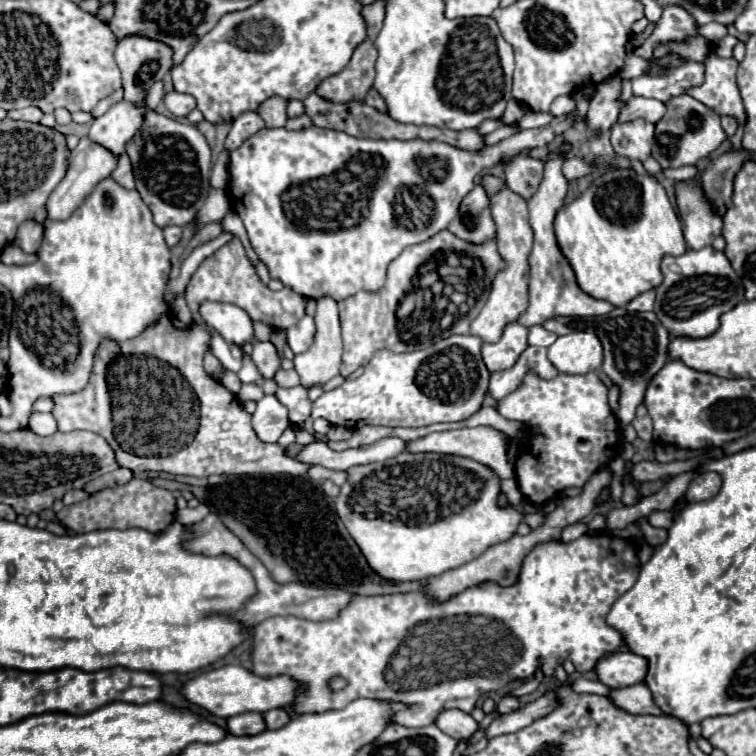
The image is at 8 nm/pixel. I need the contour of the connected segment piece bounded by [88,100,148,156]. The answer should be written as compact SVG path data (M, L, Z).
M124 100L116 102L104 116L92 122L88 136L108 148L112 154L120 156L124 154L124 144L136 136L136 130L140 130L144 114L148 114L148 108L144 104L136 106Z

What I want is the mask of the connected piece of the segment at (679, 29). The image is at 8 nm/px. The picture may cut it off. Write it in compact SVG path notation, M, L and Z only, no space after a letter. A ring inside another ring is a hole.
M666 6L660 22L656 24L652 36L638 48L634 54L642 58L652 56L652 48L658 42L668 42L668 40L684 40L688 36L696 36L696 20L680 6Z

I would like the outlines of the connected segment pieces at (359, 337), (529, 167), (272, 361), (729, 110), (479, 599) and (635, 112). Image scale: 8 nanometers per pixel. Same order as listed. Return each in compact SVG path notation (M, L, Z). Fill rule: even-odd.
M442 230L442 232L438 232L436 236L432 236L432 238L428 238L426 242L422 242L422 244L414 244L414 246L408 246L396 260L392 260L390 262L390 266L388 266L388 278L386 278L386 286L384 288L380 288L378 292L374 292L374 294L368 294L368 292L358 292L358 294L354 294L354 296L350 296L350 298L346 298L346 300L342 300L342 302L338 302L338 308L340 308L340 324L342 324L342 340L344 340L344 356L342 356L342 368L340 368L340 374L344 376L344 378L348 378L356 368L360 368L360 366L366 366L368 362L370 362L370 358L372 358L372 354L376 352L376 350L380 350L380 348L388 348L388 350L392 350L392 352L396 352L396 354L404 354L404 352L414 352L414 350L426 350L426 348L430 348L432 344L436 344L436 342L430 343L422 343L418 342L416 344L406 343L404 340L400 340L400 336L398 336L398 324L396 324L396 308L398 308L398 302L400 302L400 298L412 288L412 276L416 276L416 272L418 272L418 268L424 264L424 262L428 262L428 258L430 256L434 256L436 252L458 252L458 254L468 254L468 256L472 256L472 258L476 258L476 260L480 260L482 262L482 266L484 268L492 268L490 264L504 264L502 262L502 258L500 258L500 254L498 254L498 250L496 250L496 242L494 240L488 240L486 244L482 244L482 246L474 246L474 244L468 244L468 242L464 242L464 240L458 240L452 232L448 232L448 230Z
M516 154L504 162L504 172L508 188L528 200L542 180L542 160Z
M252 342L254 344L254 364L262 378L272 378L280 368L280 358L276 356L276 348L270 342Z
M714 52L706 58L706 80L702 86L692 88L690 96L704 102L718 116L732 116L738 124L746 122L744 104L736 86L738 62L734 58L718 58Z
M600 532L598 536L580 536L574 542L546 542L546 544L538 544L524 560L522 564L522 574L520 580L510 586L510 588L500 588L496 584L482 584L482 586L474 586L464 590L462 594L458 594L456 598L452 598L450 602L444 604L430 604L428 598L420 592L408 592L408 594L390 594L390 596L354 596L352 602L348 602L348 606L344 606L344 610L340 610L338 618L332 620L324 620L324 622L312 622L312 620L304 620L304 618L296 618L296 616L274 616L264 620L262 624L258 624L254 628L254 652L252 652L252 672L260 678L274 678L280 674L288 674L292 680L296 680L298 684L304 684L304 690L296 690L296 698L292 702L292 710L296 714L310 714L310 712L324 712L324 710L340 710L344 708L348 702L358 700L358 698L374 698L374 700L384 700L384 702L402 702L406 708L396 710L392 714L392 722L400 724L400 726L428 726L436 720L436 716L442 710L448 708L458 708L462 712L470 712L476 706L476 700L480 698L480 694L490 692L490 690L500 690L504 688L508 682L512 680L524 680L530 678L536 672L536 666L542 664L546 674L552 674L554 668L564 662L564 658L572 658L574 666L578 672L588 672L592 670L594 662L606 654L616 652L622 646L622 638L620 634L610 628L606 624L606 614L612 606L612 602L622 596L626 590L632 588L632 584L638 578L638 570L640 570L640 562L636 558L636 546L632 540L622 540L622 538L614 538L608 532ZM332 676L342 676L348 680L348 686L340 692L332 692L328 688L328 680Z
M636 96L636 98L630 98L628 104L624 106L624 110L620 114L620 122L644 118L646 122L656 124L660 118L664 118L664 110L666 110L666 104L660 100Z

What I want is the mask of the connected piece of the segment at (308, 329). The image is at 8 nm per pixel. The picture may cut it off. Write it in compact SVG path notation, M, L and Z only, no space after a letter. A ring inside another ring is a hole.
M304 316L296 326L288 328L288 346L292 348L294 354L302 354L304 350L310 348L314 340L314 320L312 316Z

